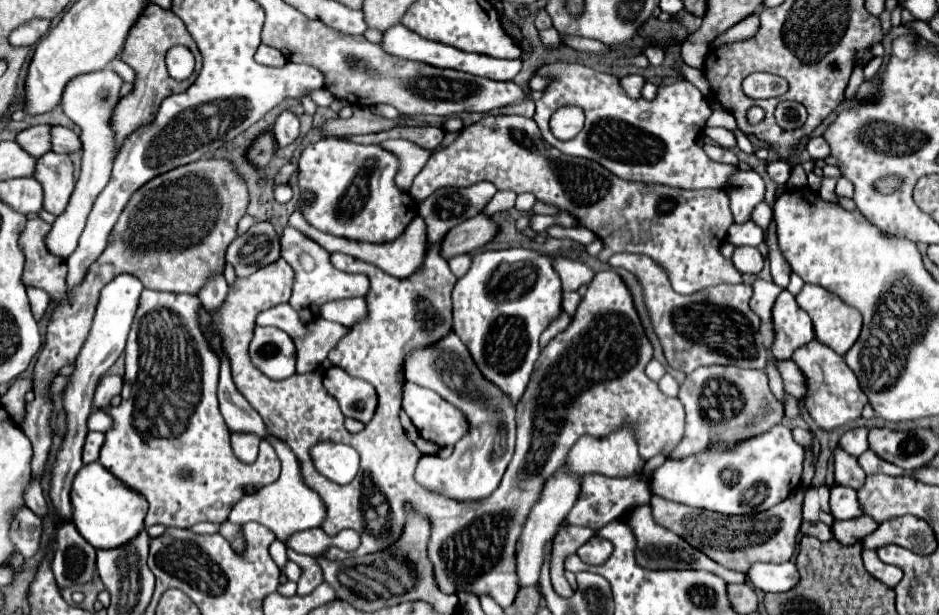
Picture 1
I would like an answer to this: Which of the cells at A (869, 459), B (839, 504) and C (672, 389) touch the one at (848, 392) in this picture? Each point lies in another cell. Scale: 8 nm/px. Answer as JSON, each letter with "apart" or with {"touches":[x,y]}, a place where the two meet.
{"A":"apart","B":"apart","C":"apart"}

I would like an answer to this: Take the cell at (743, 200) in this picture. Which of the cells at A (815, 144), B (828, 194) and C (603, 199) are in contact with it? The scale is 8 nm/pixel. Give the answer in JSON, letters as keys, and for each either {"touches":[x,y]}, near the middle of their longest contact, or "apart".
{"A":"apart","B":"apart","C":{"touches":[729,204]}}

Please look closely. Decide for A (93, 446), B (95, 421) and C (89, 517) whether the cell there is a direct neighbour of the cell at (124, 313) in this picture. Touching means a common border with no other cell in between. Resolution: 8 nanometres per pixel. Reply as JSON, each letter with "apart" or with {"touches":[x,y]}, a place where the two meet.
{"A":{"touches":[82,448]},"B":{"touches":[87,419]},"C":{"touches":[69,493]}}

